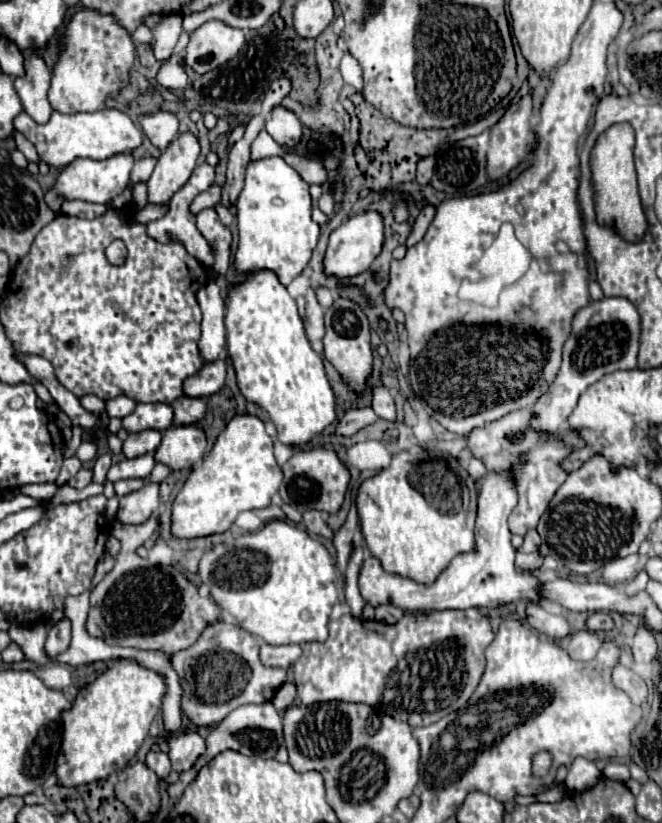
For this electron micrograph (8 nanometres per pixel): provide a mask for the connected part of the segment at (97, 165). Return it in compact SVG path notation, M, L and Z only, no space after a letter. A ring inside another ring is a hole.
M128 152L110 156L106 160L76 158L58 174L54 186L46 192L44 200L46 200L48 208L52 208L56 214L60 212L60 206L66 200L86 200L86 202L94 202L94 204L106 204L108 200L112 200L116 194L120 194L128 186L128 176L130 176L132 166L134 166L134 158Z

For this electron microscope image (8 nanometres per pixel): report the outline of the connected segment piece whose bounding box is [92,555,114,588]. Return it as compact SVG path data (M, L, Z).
M103 555L96 567L96 572L92 580L92 588L99 584L101 580L109 573L110 570L114 567L114 558L110 555Z

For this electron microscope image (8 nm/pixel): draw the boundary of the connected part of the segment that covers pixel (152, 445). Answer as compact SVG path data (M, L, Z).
M144 430L144 432L136 432L136 434L130 434L126 440L124 440L124 446L122 446L122 452L126 458L138 458L142 454L148 454L148 452L154 452L158 448L162 440L162 434L156 432L156 430Z

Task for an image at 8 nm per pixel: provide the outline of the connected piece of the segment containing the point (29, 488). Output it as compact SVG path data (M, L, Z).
M56 483L30 484L21 487L20 492L34 499L43 500L51 498L59 488Z

